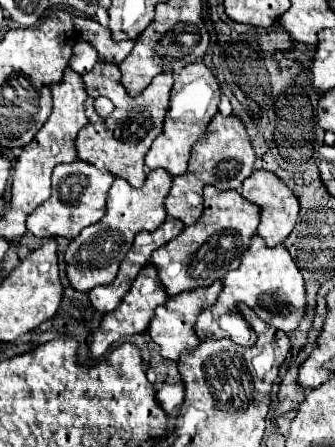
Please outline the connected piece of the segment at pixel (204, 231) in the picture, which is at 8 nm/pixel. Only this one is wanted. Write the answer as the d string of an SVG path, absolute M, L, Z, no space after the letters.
M204 186L204 214L192 226L184 228L180 236L158 248L150 262L156 264L160 282L170 296L184 290L206 288L214 280L222 280L228 270L240 266L244 250L250 246L252 236L260 224L260 208L242 198L238 190L218 190L216 186Z

